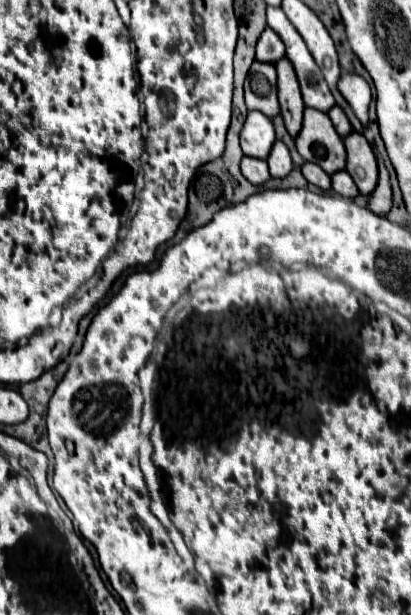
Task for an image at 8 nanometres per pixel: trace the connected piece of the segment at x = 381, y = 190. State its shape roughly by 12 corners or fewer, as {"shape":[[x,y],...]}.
{"shape":[[380,164],[380,180],[368,208],[386,214],[392,206],[388,170]]}

